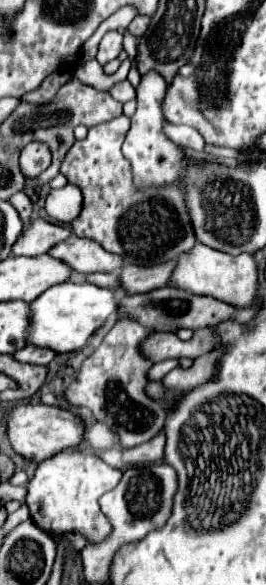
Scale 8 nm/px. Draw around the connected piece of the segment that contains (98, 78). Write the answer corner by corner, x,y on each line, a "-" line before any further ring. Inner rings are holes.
91,60
91,62
87,62
85,66
81,66
81,68
75,70
75,78
79,78
81,82
87,82
89,86
93,86
93,88
97,88
97,90
109,92
115,84
119,84
119,82
123,82
123,80
127,78
129,66
131,66
131,64
129,64
129,60
127,60
127,62
123,62
123,64
119,66
119,70
117,70
115,74
107,76
107,74
103,72
103,68
101,68
95,60

